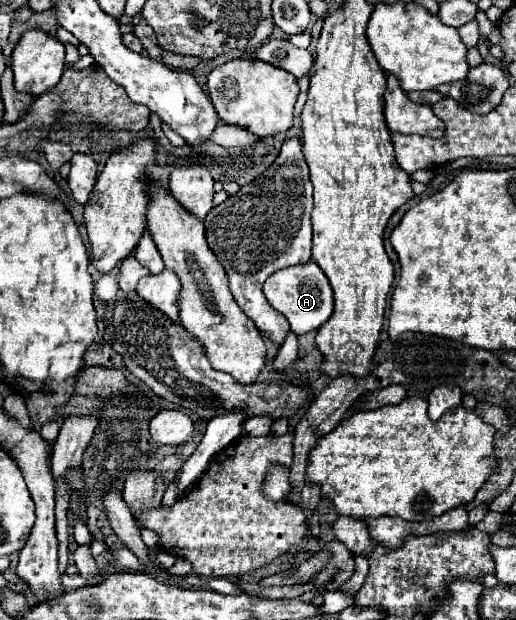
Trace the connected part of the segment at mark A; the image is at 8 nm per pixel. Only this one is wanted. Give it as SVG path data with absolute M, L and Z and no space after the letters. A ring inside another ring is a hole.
M314 260L274 272L264 282L264 296L278 312L286 316L286 320L290 322L290 328L296 334L306 334L310 330L320 328L332 316L332 308L334 308L332 286L326 274L322 272L322 268Z

